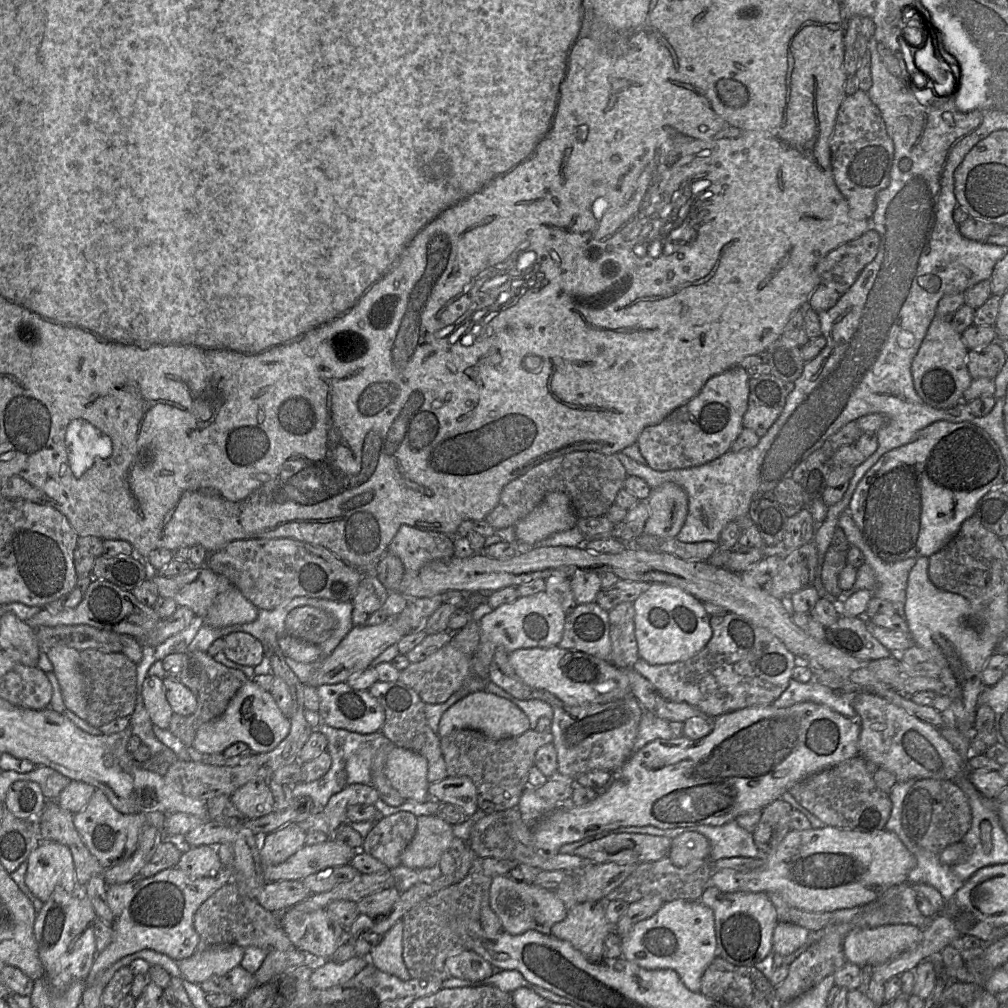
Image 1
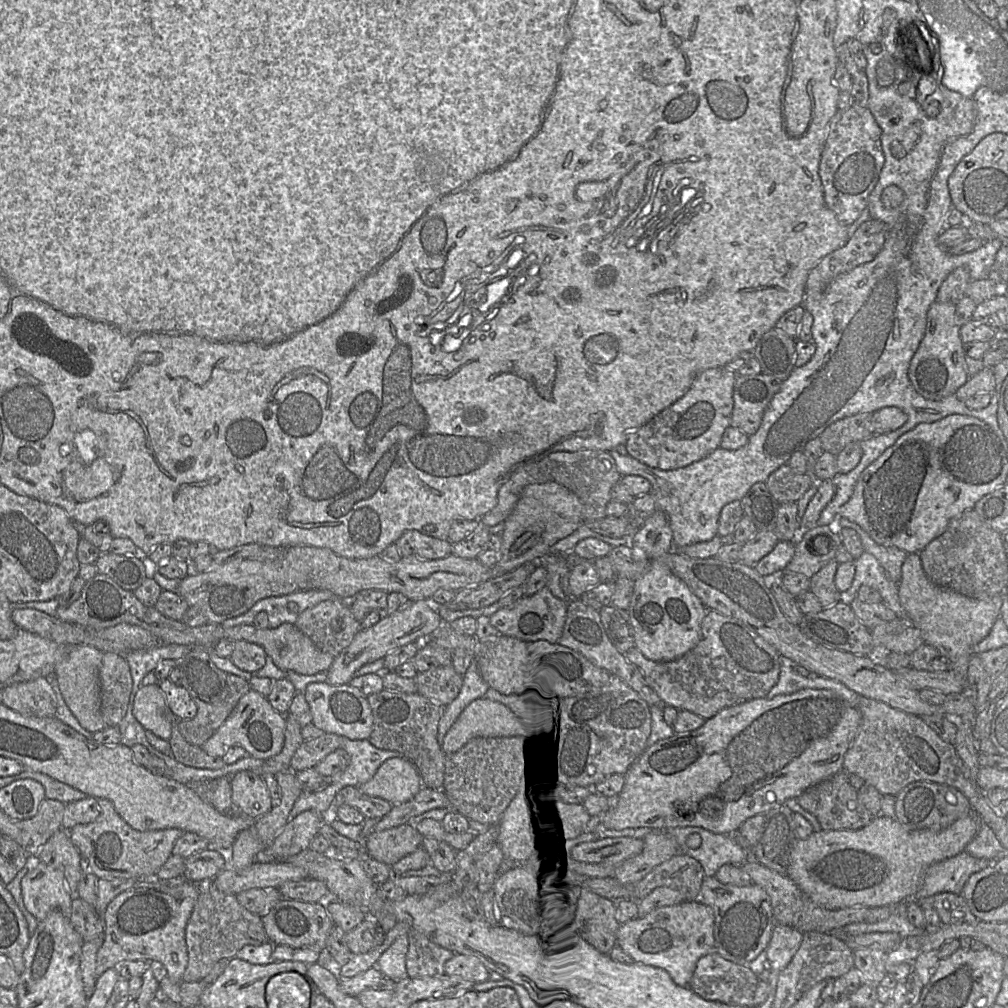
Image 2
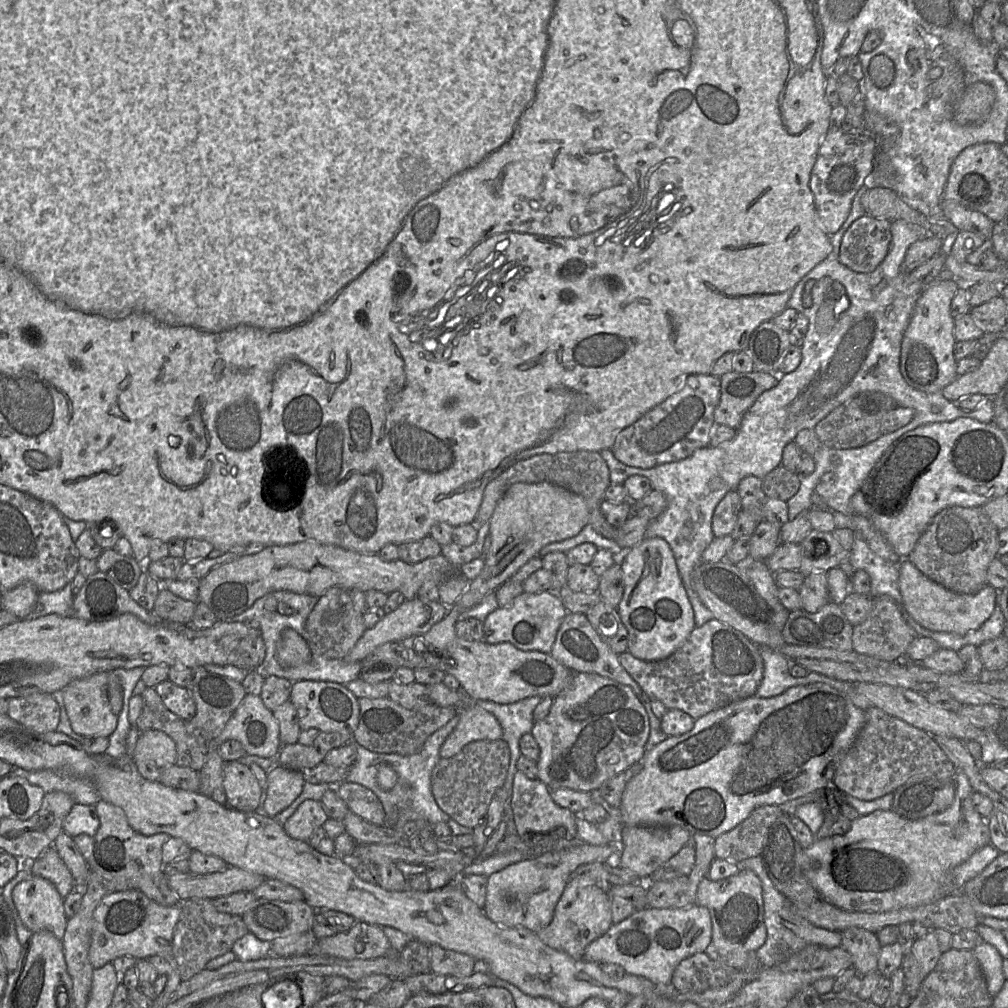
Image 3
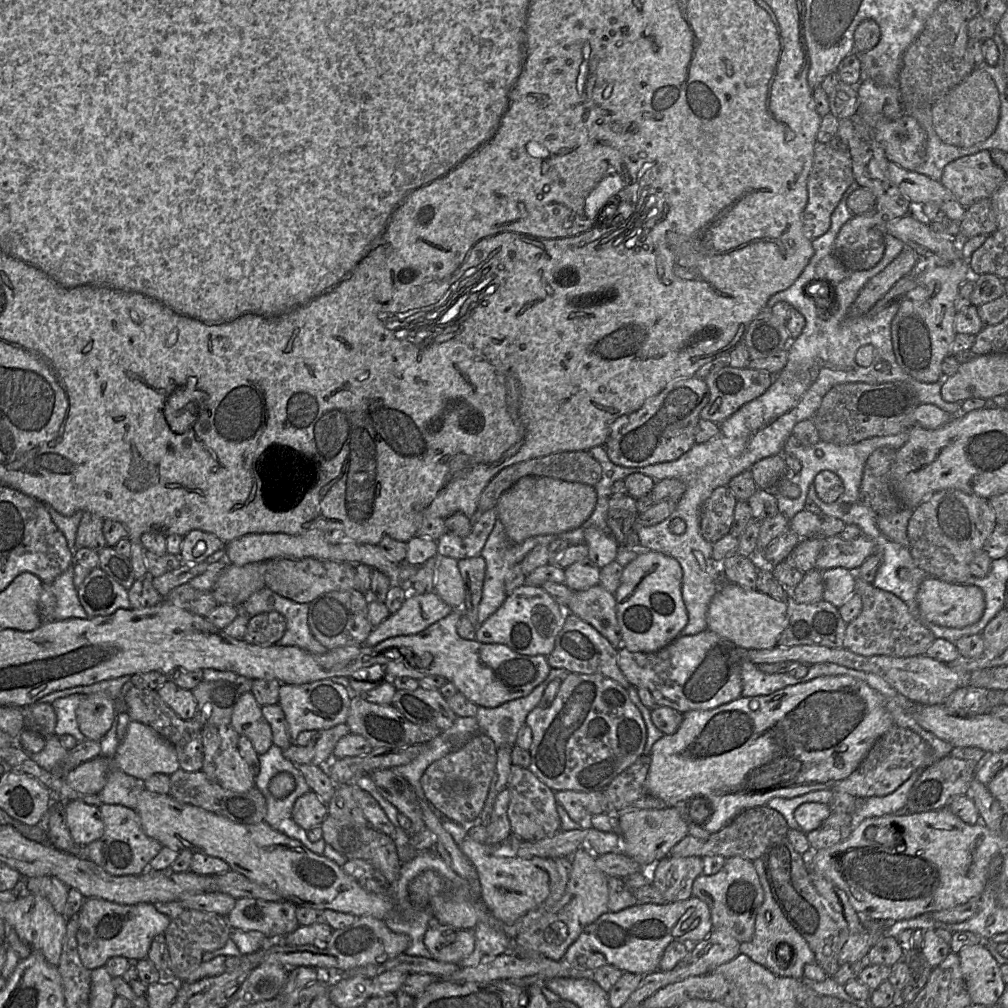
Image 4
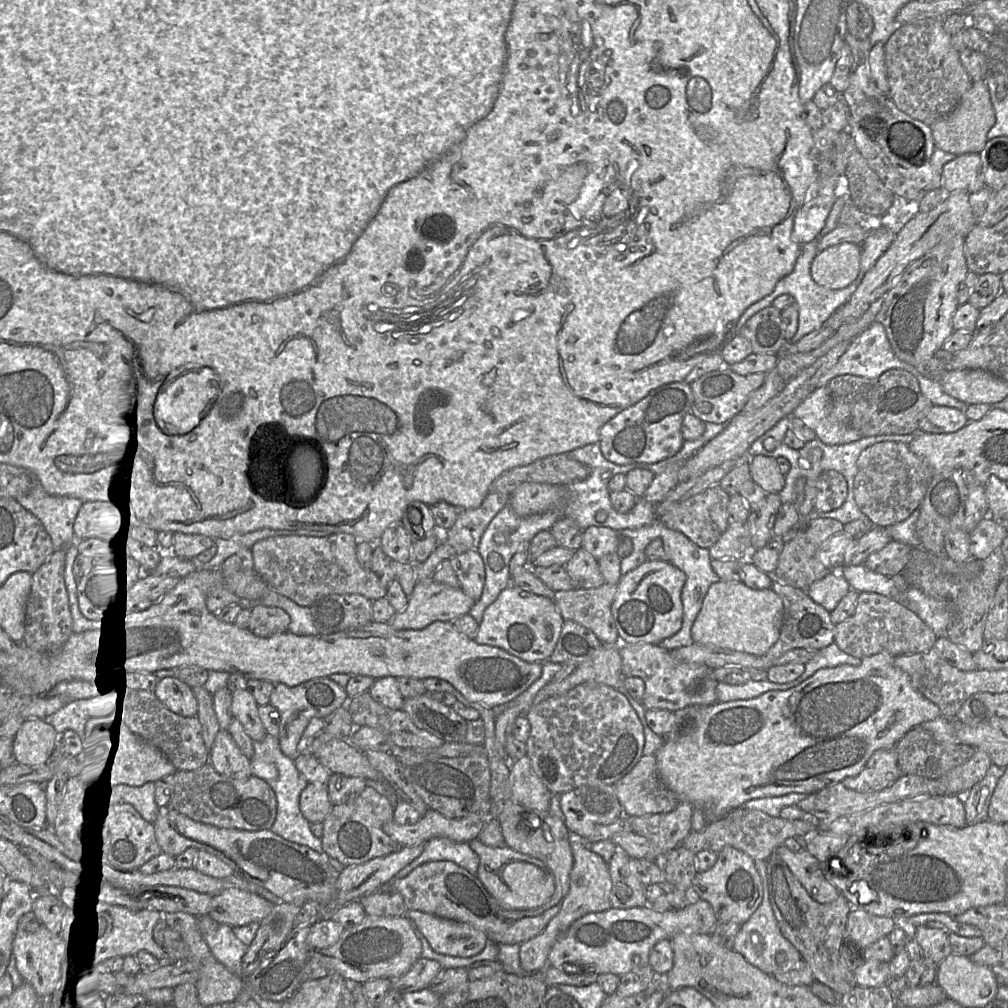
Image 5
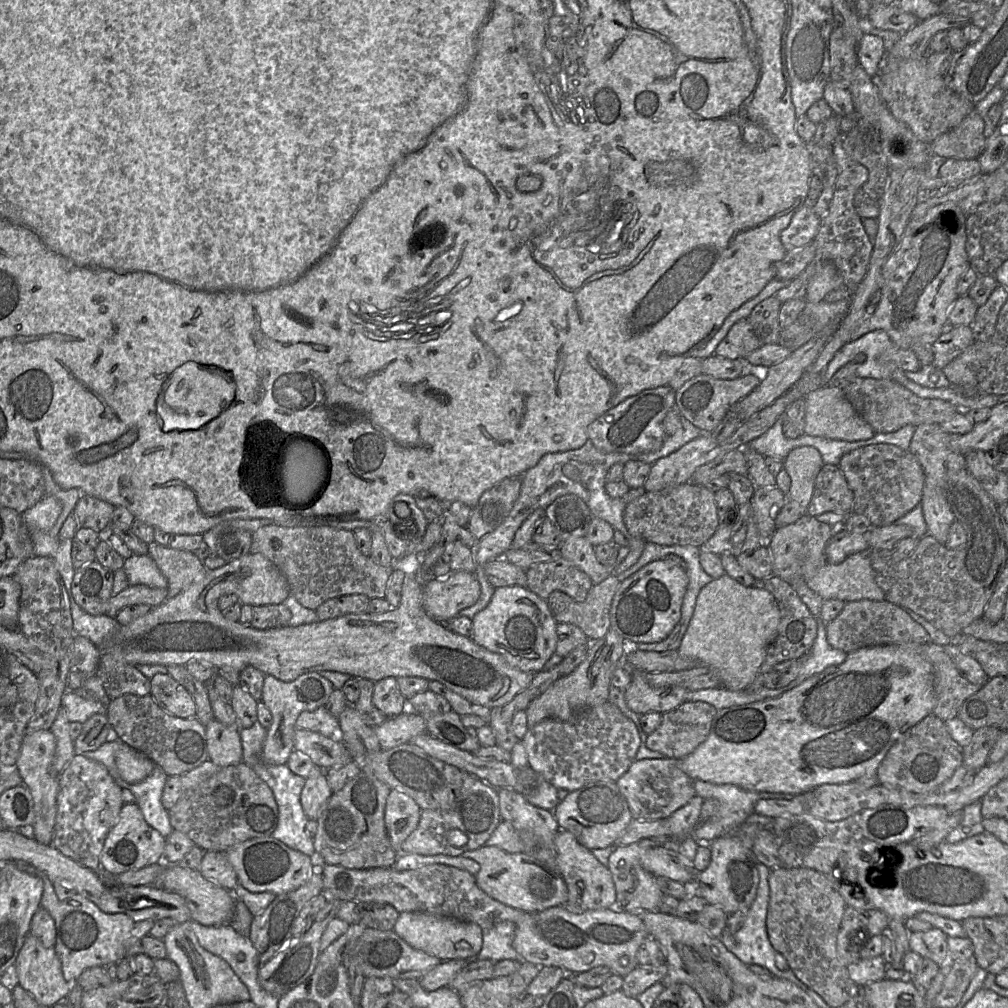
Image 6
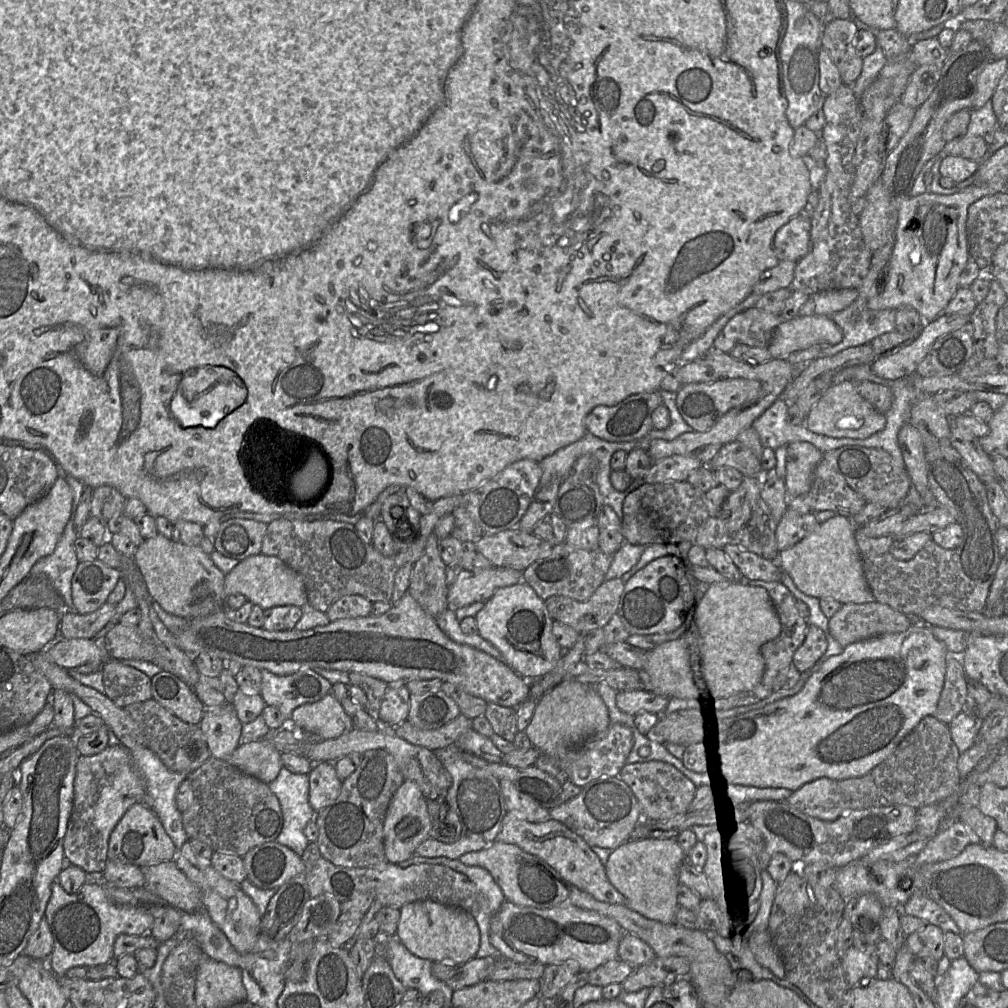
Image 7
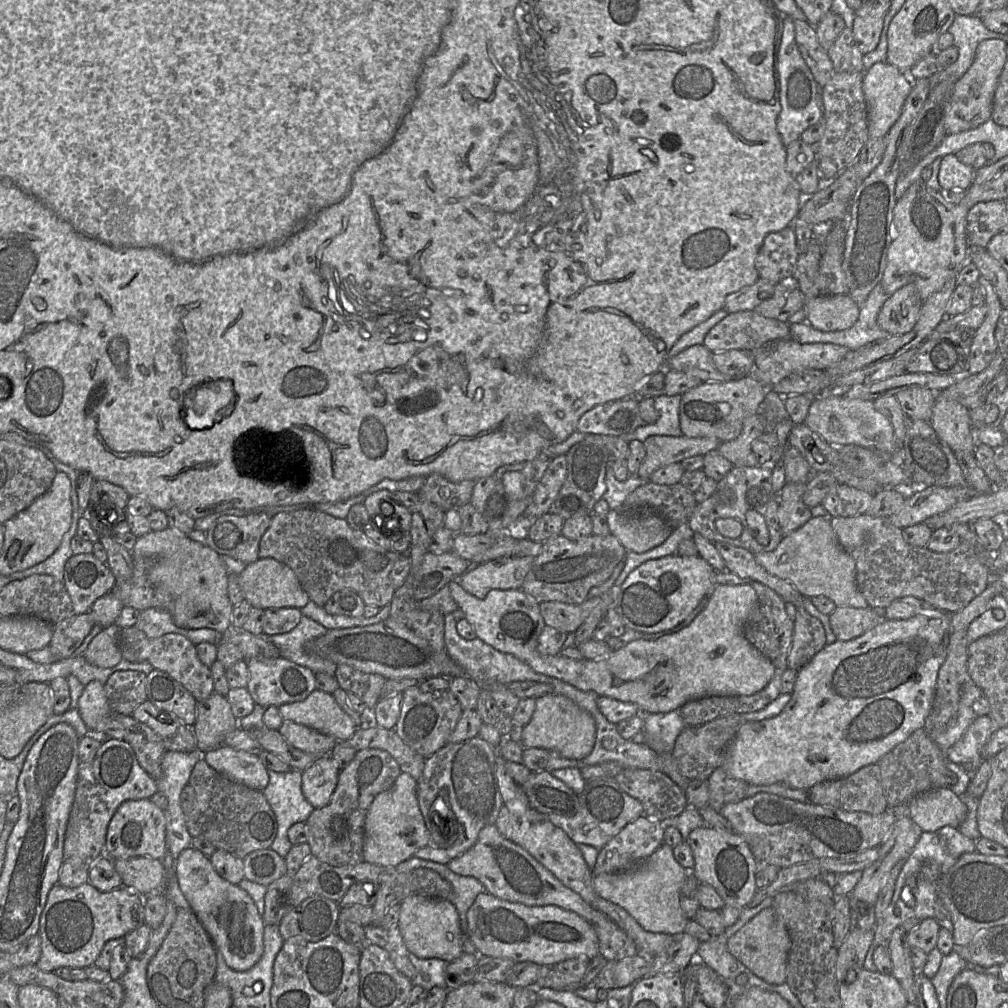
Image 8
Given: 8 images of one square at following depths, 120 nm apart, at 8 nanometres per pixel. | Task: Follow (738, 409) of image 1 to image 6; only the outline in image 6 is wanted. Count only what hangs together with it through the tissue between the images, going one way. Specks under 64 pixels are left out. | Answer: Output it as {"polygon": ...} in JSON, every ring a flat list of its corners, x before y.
{"polygon":[[668,385,647,389,631,396,594,420,587,428,588,439,603,452,634,455,657,451,667,437,663,421,676,405,675,397,676,391]]}

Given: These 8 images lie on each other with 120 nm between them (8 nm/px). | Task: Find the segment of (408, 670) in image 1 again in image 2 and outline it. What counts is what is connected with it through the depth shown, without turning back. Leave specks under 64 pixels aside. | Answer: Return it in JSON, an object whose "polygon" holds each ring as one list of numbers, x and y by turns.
{"polygon":[[452,665,417,672,413,679,417,693,442,705,450,704,457,697,463,683,463,676]]}

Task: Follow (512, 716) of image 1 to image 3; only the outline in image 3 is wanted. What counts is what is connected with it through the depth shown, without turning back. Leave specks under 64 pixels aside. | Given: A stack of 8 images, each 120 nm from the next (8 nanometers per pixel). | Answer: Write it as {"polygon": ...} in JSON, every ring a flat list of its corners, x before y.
{"polygon":[[474,703,463,706,459,710,459,722,440,748,442,758,449,758,458,754,473,741,502,738,503,729,492,713]]}

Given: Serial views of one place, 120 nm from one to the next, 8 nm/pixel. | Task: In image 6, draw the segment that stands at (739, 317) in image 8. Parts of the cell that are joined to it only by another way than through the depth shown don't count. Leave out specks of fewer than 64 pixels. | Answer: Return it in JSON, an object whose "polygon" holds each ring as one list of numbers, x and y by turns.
{"polygon":[[746,318,737,321,730,328,726,337,717,345,715,354,726,359,744,359,762,345]]}

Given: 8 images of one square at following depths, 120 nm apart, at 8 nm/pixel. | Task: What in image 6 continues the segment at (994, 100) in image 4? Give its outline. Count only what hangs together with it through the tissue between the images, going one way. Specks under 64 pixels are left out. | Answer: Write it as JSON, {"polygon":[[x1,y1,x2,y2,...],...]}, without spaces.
{"polygon":[[973,109,957,127,929,144,931,154,945,158,976,159,984,150,984,128,983,118]]}

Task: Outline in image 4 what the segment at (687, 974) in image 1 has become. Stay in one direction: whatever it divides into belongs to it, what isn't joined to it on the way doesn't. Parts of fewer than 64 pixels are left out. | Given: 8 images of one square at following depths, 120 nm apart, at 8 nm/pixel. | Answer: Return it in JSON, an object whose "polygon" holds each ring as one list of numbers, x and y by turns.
{"polygon":[[696,897,666,904,637,904,618,912,602,914,587,925,567,949,562,960,578,970,591,973,604,965,612,965,623,972,646,974,658,970,664,950,671,942,692,946,712,932,708,905]]}

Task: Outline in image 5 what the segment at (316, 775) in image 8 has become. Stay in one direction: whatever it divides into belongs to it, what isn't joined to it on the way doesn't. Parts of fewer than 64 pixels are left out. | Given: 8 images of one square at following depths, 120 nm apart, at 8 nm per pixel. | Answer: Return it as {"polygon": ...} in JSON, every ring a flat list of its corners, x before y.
{"polygon":[[308,783,300,794,300,810,310,823,322,823,332,810,326,785]]}

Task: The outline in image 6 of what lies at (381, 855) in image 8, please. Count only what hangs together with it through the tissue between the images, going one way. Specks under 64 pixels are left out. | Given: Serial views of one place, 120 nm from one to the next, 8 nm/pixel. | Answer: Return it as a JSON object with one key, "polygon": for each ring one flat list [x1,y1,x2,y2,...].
{"polygon":[[391,789,385,808,385,826,393,849,402,853,402,844,417,828,422,809,409,795]]}

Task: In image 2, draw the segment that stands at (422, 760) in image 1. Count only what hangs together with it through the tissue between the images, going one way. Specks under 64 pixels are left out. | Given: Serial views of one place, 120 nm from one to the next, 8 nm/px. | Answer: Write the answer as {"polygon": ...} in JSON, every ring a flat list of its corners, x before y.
{"polygon":[[404,756,392,757,385,760,374,776,358,788,394,805,411,799,422,788,422,778,413,763]]}

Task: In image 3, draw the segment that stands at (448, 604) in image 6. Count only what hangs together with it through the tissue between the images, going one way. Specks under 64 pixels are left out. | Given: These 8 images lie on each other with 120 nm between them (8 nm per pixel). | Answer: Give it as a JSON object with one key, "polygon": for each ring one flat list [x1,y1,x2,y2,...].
{"polygon":[[418,596,413,599,405,599,397,609,385,614,372,628,367,628,349,654,343,659,348,662,361,662,373,650,384,643,424,634,434,624,441,621,447,612,448,607,441,601,421,600]]}

